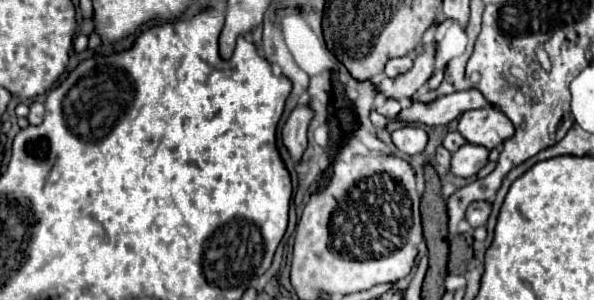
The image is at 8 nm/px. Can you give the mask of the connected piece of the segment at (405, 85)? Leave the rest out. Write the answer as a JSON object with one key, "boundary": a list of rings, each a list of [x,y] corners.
{"boundary":[[[427,46],[427,50],[415,58],[415,64],[409,72],[399,74],[397,78],[385,78],[375,84],[375,92],[393,100],[409,100],[423,84],[427,84],[435,64],[435,46]]]}

